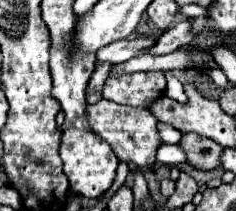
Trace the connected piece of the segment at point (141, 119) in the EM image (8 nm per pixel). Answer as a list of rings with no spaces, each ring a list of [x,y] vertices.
[[[106,99],[98,101],[96,105],[88,105],[88,121],[90,127],[110,143],[112,151],[118,155],[118,159],[126,161],[132,159],[138,167],[150,167],[156,163],[156,151],[162,145],[162,139],[158,135],[158,119],[152,115],[150,109],[144,107],[126,107],[118,103],[110,103]]]

